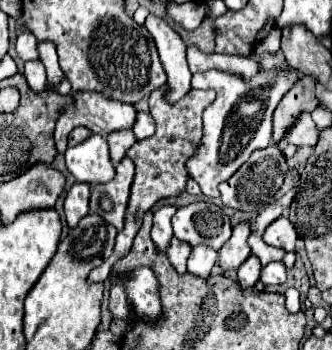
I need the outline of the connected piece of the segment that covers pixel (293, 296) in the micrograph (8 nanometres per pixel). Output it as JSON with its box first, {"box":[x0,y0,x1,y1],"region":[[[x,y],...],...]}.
{"box":[285,288,299,312],"region":[[[289,288],[287,292],[285,292],[285,308],[289,310],[289,312],[299,312],[299,292],[295,290],[295,288]]]}

